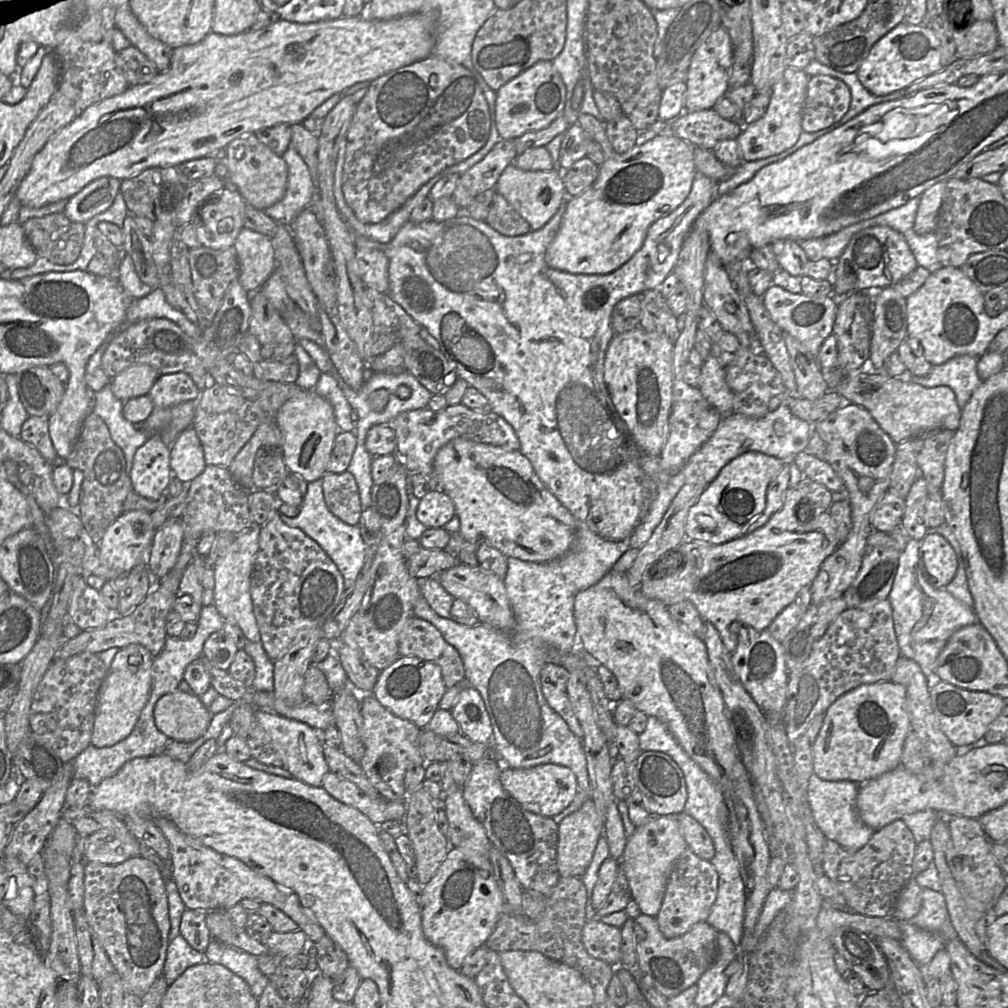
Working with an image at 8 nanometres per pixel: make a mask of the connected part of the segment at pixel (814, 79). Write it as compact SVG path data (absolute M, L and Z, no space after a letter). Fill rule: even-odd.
M815 75L809 78L803 107L803 132L817 132L838 122L849 110L851 92L841 80Z

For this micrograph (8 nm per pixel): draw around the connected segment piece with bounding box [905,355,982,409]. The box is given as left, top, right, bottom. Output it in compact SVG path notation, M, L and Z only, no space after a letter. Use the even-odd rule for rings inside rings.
M969 355L955 356L943 364L932 366L924 376L907 374L905 378L926 388L948 386L962 409L982 382L976 369L978 358Z

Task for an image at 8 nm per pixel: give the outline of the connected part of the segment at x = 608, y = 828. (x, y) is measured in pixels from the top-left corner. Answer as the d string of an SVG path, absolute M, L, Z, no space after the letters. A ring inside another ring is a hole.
M615 799L608 807L604 822L604 835L606 837L610 857L620 863L628 837L635 832L636 826L630 818L622 819Z

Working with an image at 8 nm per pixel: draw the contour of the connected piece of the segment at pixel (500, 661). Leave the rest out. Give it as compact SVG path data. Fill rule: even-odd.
M696 171L691 191L686 200L675 211L654 222L647 231L642 247L626 263L609 274L572 274L550 268L546 264L545 253L559 230L561 219L566 210L568 196L562 201L556 214L541 229L537 231L531 230L524 235L504 236L484 221L475 220L465 212L460 211L458 216L442 222L436 222L431 219L416 224L409 220L400 228L391 242L384 246L384 253L389 260L389 289L387 295L421 325L420 336L427 344L441 351L457 377L464 379L468 386L472 386L480 391L488 399L491 411L503 417L513 427L520 442L519 451L530 461L539 479L558 501L568 509L576 522L573 544L563 556L543 563L522 561L514 557L507 558L507 572L504 577L504 585L516 619L514 630L511 633L505 633L480 623L475 626L459 624L450 618L439 616L430 606L414 604L414 617L421 618L434 625L444 640L458 651L463 662L466 682L480 693L484 701L493 729L491 744L494 747L497 759L504 763L504 768L531 768L541 764L557 764L568 767L573 771L579 789L581 789L584 783L587 783L587 777L589 780L582 740L571 732L567 723L546 702L541 690L540 672L545 664L560 664L561 656L580 649L574 619L574 600L577 593L599 582L612 570L614 564L628 549L640 549L642 547L618 544L632 536L642 518L642 481L645 477L645 472L640 466L640 459L643 457L643 454L636 445L629 429L619 418L604 381L605 354L611 340L615 336L611 325L611 315L614 306L622 299L646 290L659 289L667 276L673 272L684 240L693 228L695 220L718 197L717 187L717 182Z

